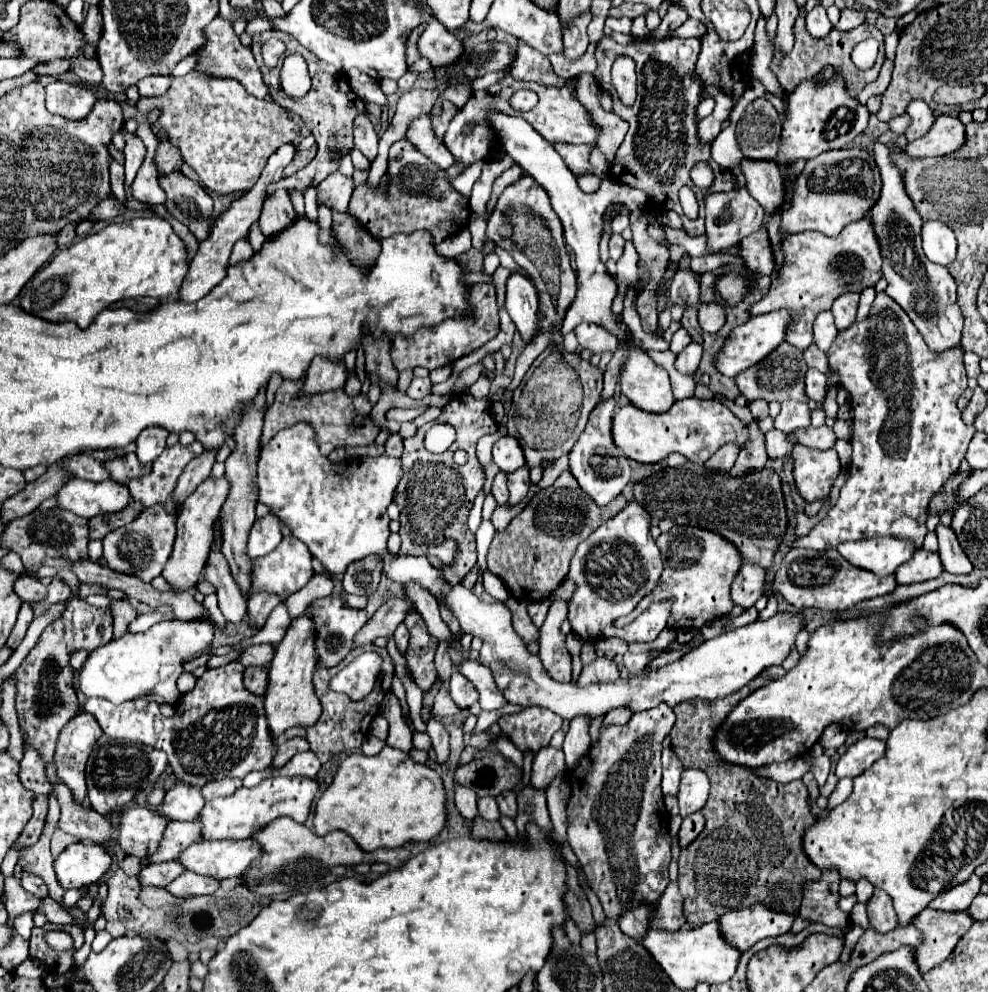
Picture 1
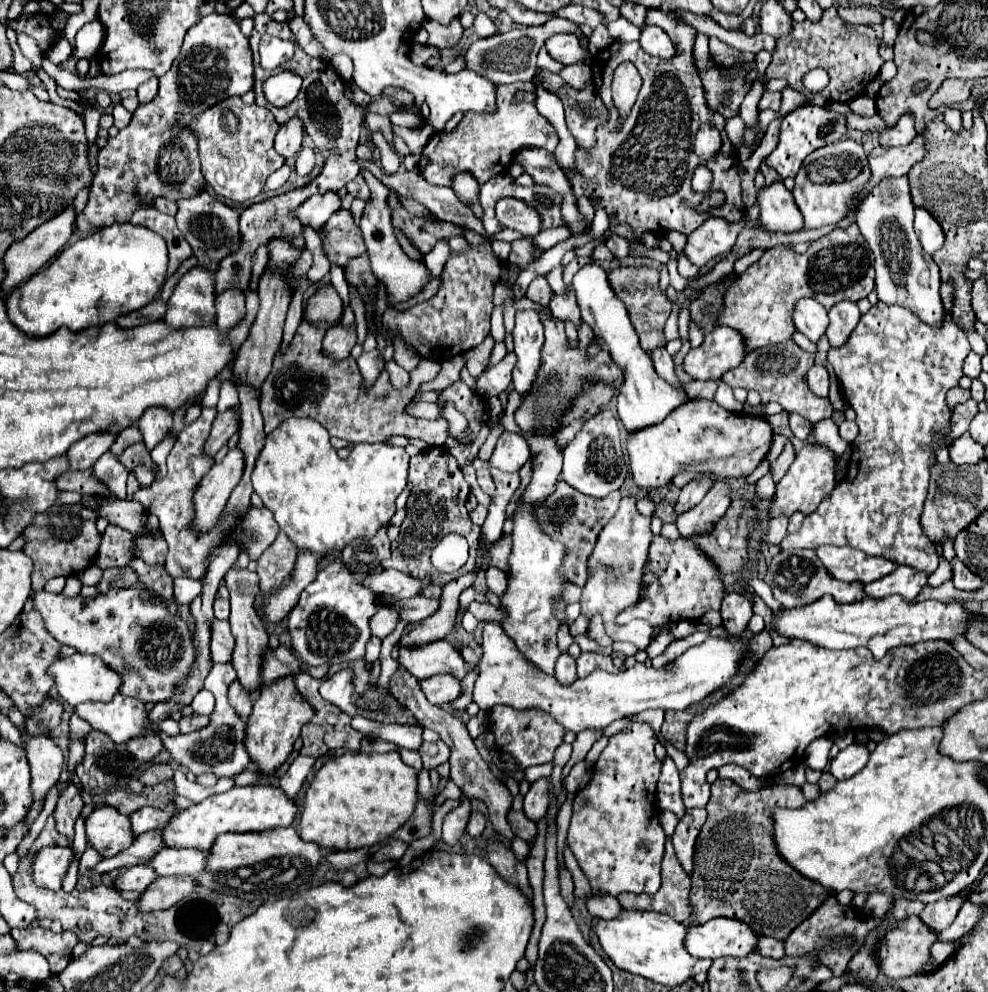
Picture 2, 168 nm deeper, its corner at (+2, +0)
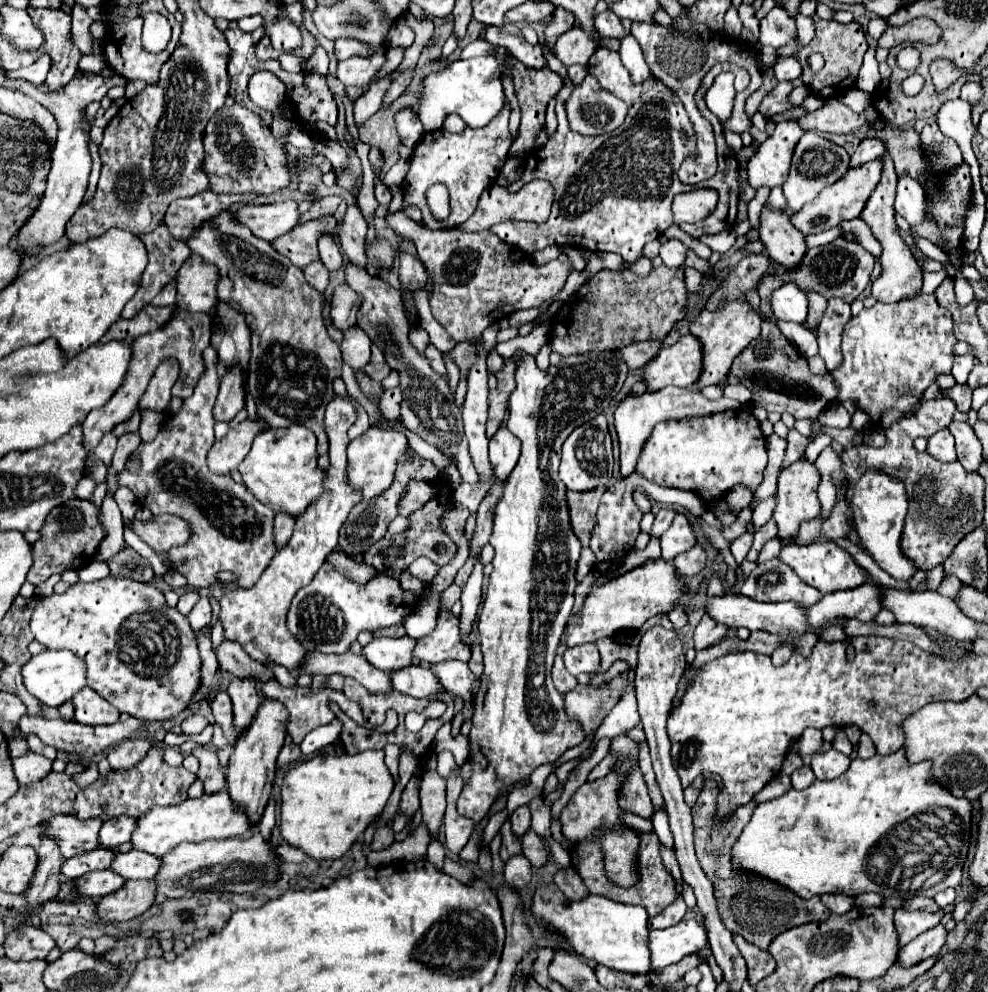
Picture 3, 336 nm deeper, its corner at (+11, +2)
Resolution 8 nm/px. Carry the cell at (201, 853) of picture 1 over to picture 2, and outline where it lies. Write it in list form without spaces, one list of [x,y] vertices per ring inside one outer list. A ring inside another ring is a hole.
[[[163,848],[151,860],[151,866],[159,876],[197,876],[205,870],[209,850],[173,850]]]

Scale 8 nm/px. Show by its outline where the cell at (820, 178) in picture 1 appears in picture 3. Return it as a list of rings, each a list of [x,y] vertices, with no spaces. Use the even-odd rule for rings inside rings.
[[[804,132],[804,136],[798,140],[798,144],[794,148],[790,176],[782,186],[790,212],[798,212],[806,202],[814,200],[822,188],[840,180],[848,172],[848,162],[850,162],[850,156],[842,146],[838,146],[830,140],[824,140],[816,132]]]

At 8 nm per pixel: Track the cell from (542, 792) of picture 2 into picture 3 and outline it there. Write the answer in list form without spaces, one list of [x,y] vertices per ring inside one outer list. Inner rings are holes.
[[[520,806],[512,816],[510,816],[510,824],[512,824],[512,832],[520,838],[524,836],[524,832],[530,828],[530,810],[528,806]]]

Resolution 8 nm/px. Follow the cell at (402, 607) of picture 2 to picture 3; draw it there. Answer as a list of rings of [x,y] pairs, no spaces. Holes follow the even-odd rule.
[[[452,584],[446,592],[442,592],[442,608],[452,608],[452,604],[460,598],[460,594],[462,594],[460,586]]]

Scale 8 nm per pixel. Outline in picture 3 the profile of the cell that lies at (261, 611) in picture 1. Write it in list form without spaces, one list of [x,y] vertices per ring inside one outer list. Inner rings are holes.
[[[278,512],[274,518],[274,536],[276,536],[276,548],[284,548],[292,536],[294,530],[294,522],[292,516],[284,516],[284,512]]]

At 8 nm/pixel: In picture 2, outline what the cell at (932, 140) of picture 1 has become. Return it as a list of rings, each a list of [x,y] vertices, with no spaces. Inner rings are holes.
[[[917,134],[917,138],[907,146],[873,148],[873,152],[869,154],[869,164],[871,164],[873,176],[861,196],[867,196],[871,192],[871,188],[887,176],[905,176],[911,170],[911,166],[917,164],[921,158],[925,158],[925,138],[921,138],[921,134]]]

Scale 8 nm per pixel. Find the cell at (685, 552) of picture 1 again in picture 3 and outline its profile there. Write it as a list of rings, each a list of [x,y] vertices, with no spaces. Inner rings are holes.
[[[664,560],[646,562],[644,566],[634,568],[618,578],[604,580],[600,588],[592,590],[586,596],[584,606],[570,616],[562,642],[570,648],[584,642],[596,642],[606,636],[614,636],[618,630],[640,630],[640,626],[648,618],[670,612],[674,608],[676,598],[680,598],[682,594],[684,594],[684,586],[680,584],[680,578],[674,572],[672,562],[664,562]]]

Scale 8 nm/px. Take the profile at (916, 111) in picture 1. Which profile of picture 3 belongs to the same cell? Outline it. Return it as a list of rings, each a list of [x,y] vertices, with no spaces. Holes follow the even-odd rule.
[[[862,140],[860,146],[856,148],[856,152],[850,156],[850,168],[858,168],[870,160],[876,160],[882,152],[886,150],[886,146],[880,140]]]

